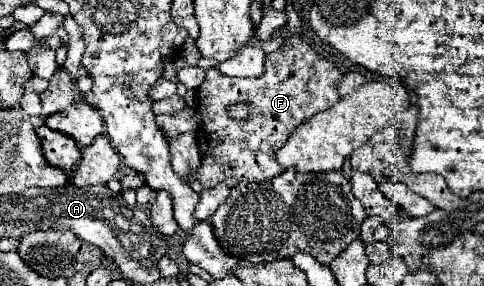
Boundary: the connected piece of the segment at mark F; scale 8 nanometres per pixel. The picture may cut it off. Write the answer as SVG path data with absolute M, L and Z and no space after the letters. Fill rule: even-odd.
M289 37L283 47L269 53L265 73L257 79L225 77L217 69L209 69L197 89L197 105L203 115L199 129L203 161L197 181L203 187L215 187L217 183L235 187L239 181L265 181L281 175L285 169L277 163L277 151L287 143L293 129L339 101L337 81L341 75L333 63L317 55L301 37ZM239 101L251 107L247 121L229 117L227 107Z

